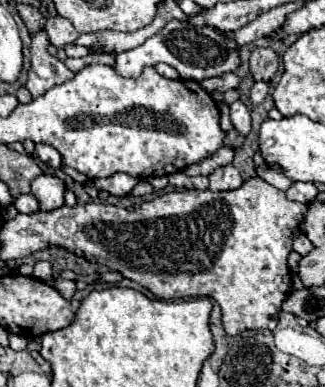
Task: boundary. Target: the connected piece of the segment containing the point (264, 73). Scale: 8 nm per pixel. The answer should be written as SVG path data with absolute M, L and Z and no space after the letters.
M258 47L250 55L250 75L254 81L270 81L278 69L278 55L270 47Z

